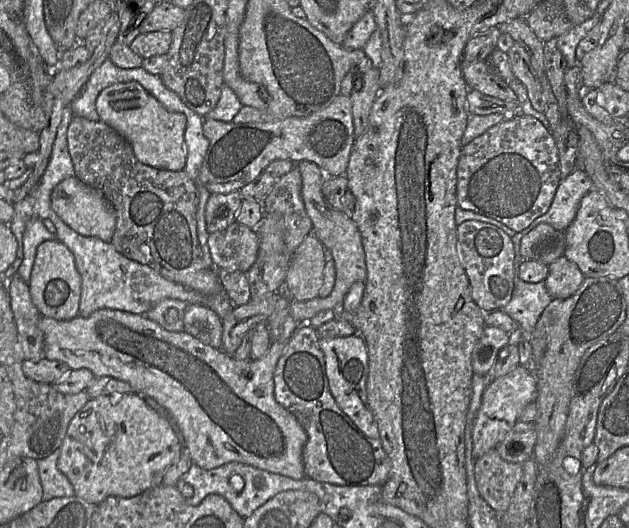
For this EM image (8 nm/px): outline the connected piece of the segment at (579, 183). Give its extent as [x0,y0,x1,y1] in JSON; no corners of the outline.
[511,167,593,272]

